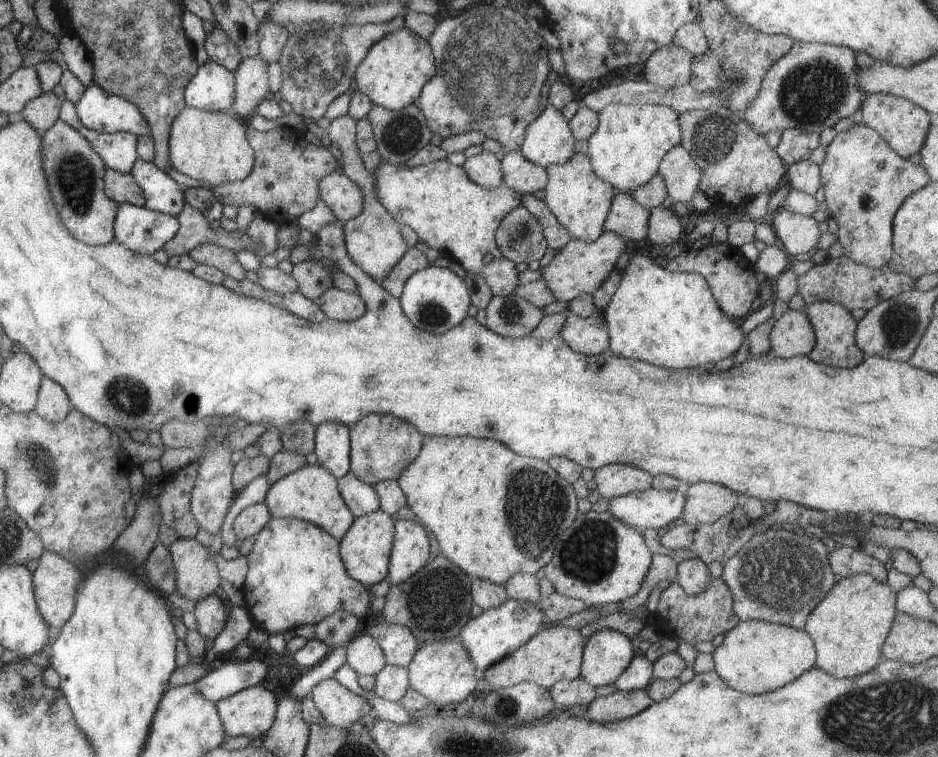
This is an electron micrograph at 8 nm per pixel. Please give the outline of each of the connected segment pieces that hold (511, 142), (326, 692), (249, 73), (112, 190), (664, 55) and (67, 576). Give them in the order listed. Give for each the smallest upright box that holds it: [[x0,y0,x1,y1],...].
[[415,3,551,155],[309,677,372,728],[228,55,270,121],[103,168,144,206],[643,44,692,87],[31,551,79,631]]

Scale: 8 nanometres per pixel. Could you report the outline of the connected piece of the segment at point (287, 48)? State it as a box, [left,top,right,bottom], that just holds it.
[277,17,403,120]

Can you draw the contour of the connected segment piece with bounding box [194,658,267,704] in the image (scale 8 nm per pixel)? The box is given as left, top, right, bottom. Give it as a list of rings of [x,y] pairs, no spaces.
[[[255,658],[251,660],[231,660],[218,662],[216,667],[207,671],[196,680],[198,693],[214,704],[221,698],[228,697],[238,690],[259,685],[267,674],[267,666]]]

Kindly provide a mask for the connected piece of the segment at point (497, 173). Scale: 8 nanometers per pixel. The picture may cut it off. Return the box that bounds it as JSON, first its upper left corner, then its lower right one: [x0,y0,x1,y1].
[462,150,503,189]

